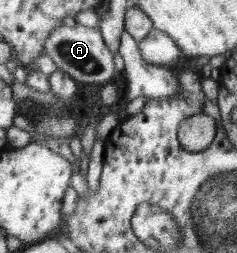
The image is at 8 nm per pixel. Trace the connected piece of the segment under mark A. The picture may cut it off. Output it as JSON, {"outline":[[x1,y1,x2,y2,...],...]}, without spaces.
{"outline":[[75,24,73,27,59,26,49,34,45,49,46,55,55,65,78,82,105,86,113,83,119,74,115,70,114,54,103,42,99,26,86,27,81,24]]}

